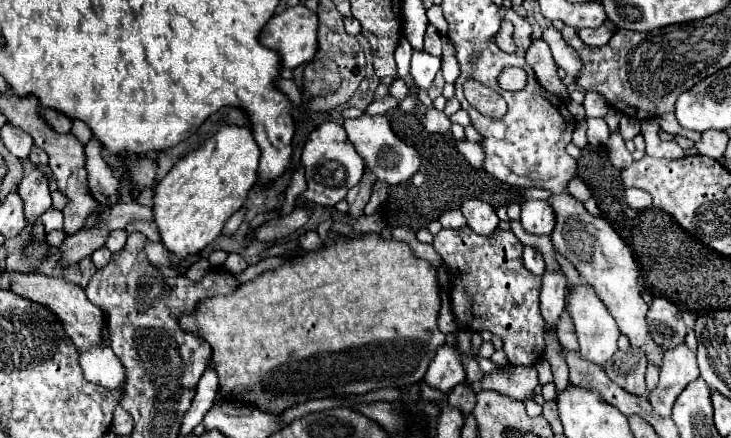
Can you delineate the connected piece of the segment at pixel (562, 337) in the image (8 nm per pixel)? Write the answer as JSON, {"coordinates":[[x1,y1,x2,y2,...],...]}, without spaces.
{"coordinates":[[567,310,561,314,561,320,559,320,559,342,567,350,575,350,577,352,577,336,575,336,573,322,571,322,571,316,569,316]]}

